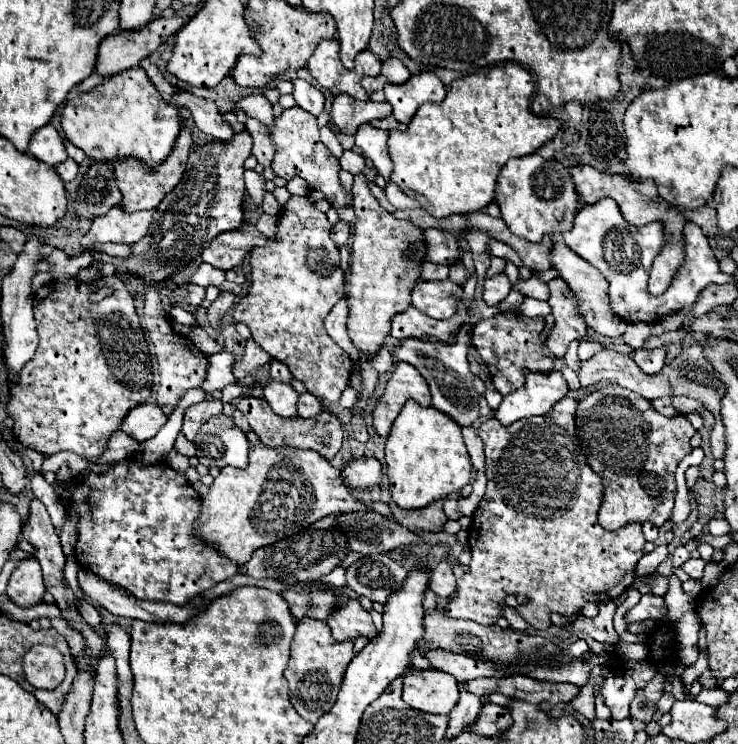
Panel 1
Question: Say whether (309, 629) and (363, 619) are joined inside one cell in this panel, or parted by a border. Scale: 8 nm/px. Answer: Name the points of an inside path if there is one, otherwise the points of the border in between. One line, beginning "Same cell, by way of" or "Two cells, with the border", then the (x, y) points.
Two cells, with the border (327, 622), (327, 625), (329, 625), (329, 627), (331, 628), (333, 637), (338, 642), (353, 640)

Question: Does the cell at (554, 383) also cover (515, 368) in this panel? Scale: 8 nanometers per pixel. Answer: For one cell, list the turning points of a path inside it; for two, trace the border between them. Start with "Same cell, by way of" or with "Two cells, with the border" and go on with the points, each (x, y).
Two cells, with the border (503, 396), (507, 396), (509, 393), (514, 393), (517, 389), (524, 387), (526, 372), (546, 374), (554, 370)

